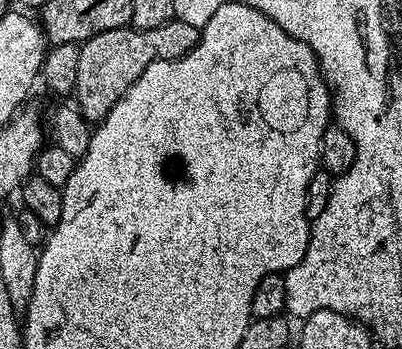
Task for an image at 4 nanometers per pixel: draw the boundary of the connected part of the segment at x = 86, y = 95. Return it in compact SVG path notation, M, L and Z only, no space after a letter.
M172 20L161 28L137 30L122 26L109 32L101 32L79 46L76 86L73 91L74 105L91 124L98 124L103 117L129 92L141 72L157 60L173 60L185 56L199 43L200 27Z

